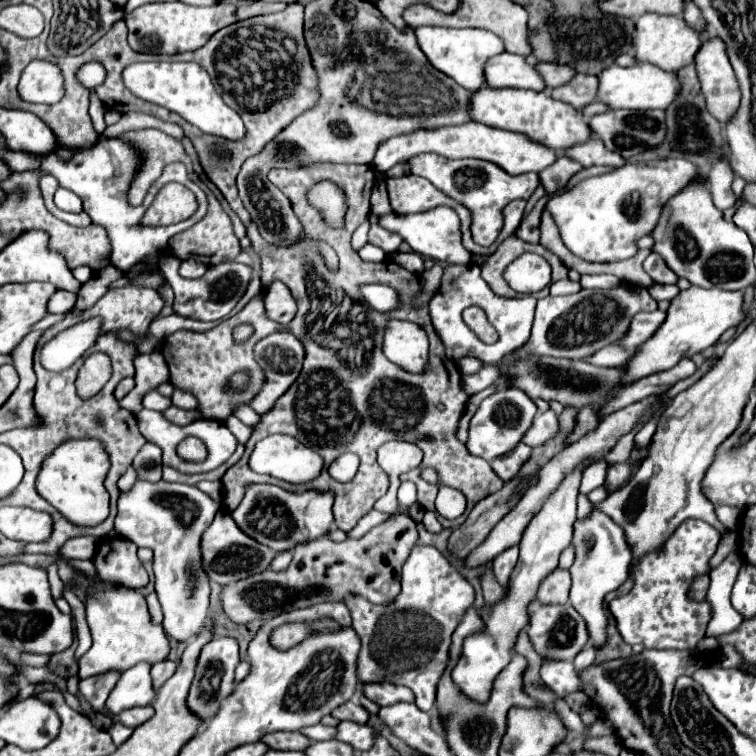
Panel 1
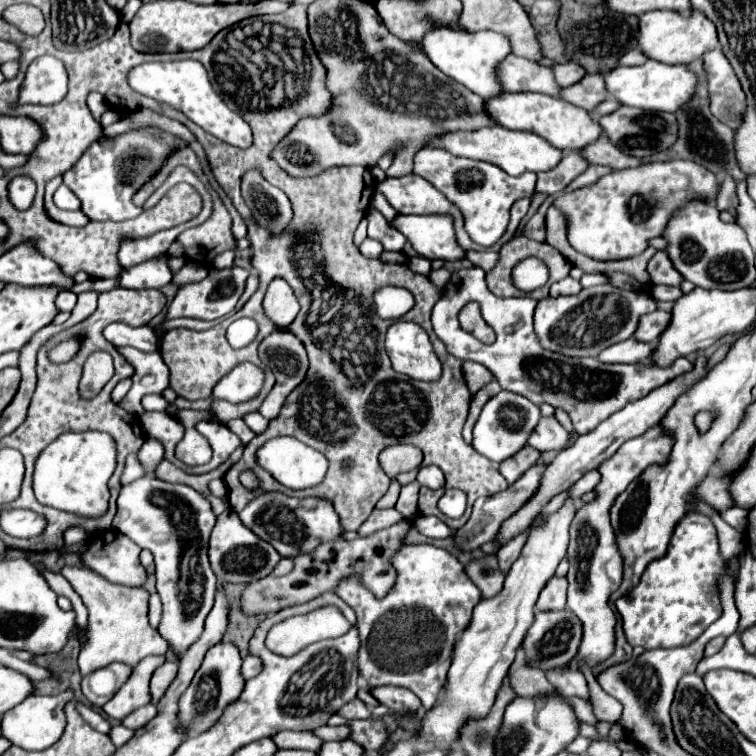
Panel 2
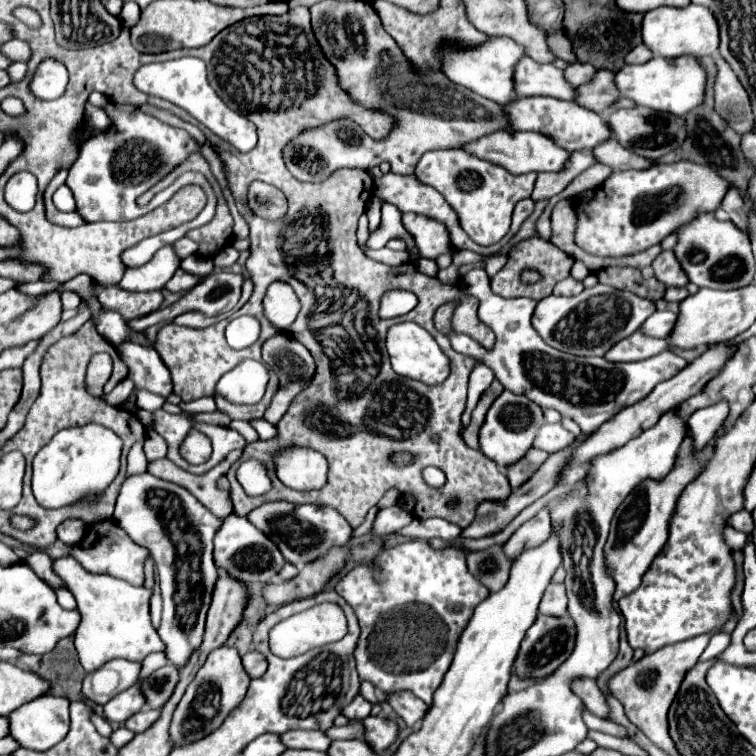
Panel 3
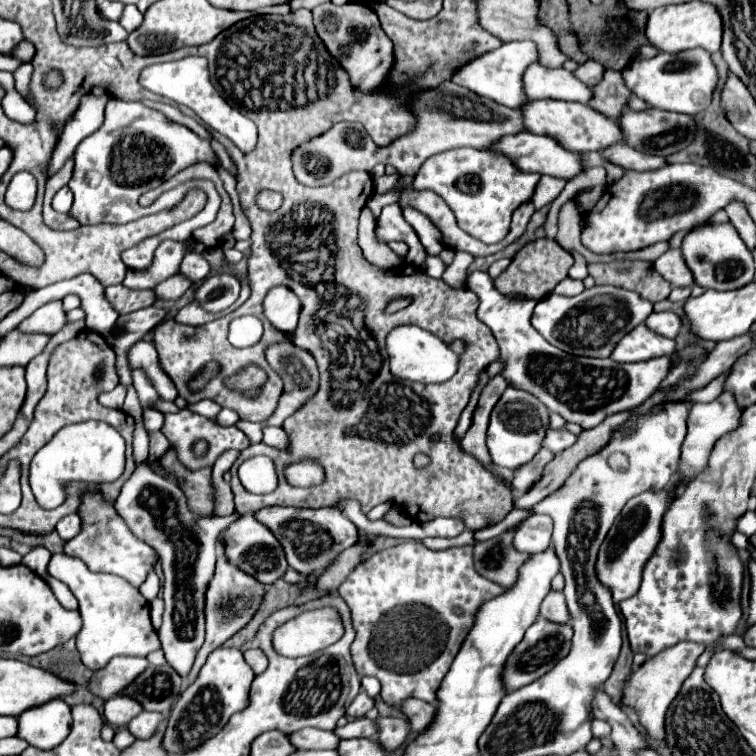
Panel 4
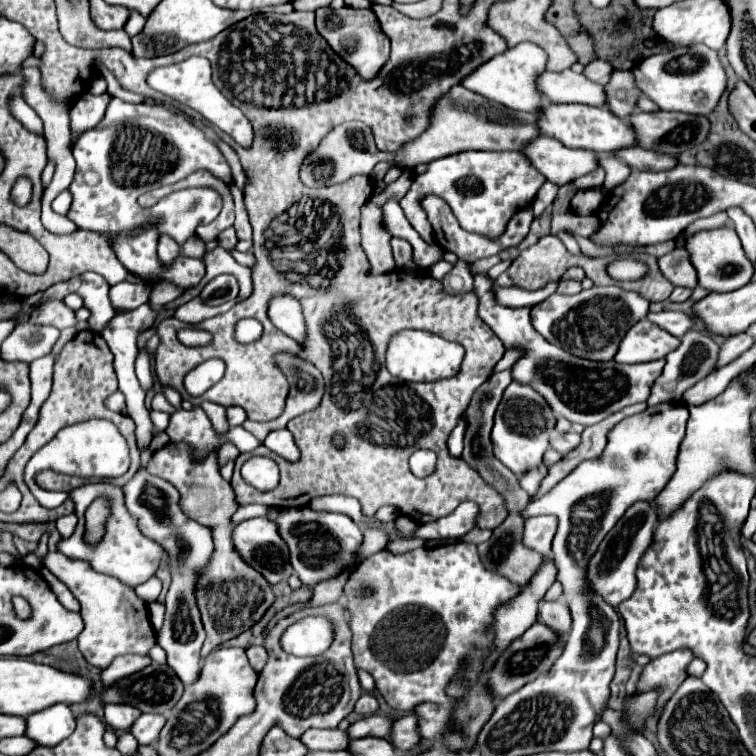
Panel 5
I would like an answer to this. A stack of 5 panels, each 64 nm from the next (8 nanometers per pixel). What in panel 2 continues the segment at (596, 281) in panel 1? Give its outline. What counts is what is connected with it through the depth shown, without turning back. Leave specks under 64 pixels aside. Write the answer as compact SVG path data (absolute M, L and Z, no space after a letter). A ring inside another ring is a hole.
M584 274L580 280L582 288L592 288L598 284L608 284L608 276L606 274Z

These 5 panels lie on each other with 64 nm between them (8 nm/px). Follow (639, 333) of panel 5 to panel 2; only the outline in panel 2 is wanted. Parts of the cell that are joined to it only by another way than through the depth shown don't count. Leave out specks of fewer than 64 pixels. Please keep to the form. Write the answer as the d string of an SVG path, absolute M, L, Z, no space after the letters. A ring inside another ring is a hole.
M628 338L620 344L608 346L604 352L598 354L598 360L604 364L636 364L646 360L652 354L654 344L644 344L634 338Z

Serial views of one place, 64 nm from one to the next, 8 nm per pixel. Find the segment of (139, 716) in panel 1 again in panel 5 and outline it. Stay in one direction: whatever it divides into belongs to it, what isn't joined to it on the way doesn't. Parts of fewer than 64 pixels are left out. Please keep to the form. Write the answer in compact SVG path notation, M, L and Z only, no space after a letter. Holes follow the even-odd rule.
M140 714L140 718L132 724L130 732L138 740L138 744L152 744L158 740L158 734L164 724L166 718L162 714Z

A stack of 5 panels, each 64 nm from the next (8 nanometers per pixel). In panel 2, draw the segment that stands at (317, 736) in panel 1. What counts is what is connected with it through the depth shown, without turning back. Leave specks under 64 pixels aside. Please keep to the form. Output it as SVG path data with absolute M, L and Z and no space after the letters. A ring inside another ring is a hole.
M320 726L320 728L312 730L312 732L324 742L328 742L328 740L344 740L348 736L346 726Z

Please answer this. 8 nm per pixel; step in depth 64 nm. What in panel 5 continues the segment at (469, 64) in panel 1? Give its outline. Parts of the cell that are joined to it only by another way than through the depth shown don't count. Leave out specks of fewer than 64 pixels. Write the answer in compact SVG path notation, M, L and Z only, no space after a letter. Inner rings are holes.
M520 42L512 48L506 48L502 54L490 58L488 62L484 62L482 66L478 66L472 74L468 74L462 80L462 86L486 96L488 100L494 100L506 108L512 110L524 110L524 112L538 112L542 102L542 96L536 92L534 86L534 78L546 70L546 56L544 50L540 50L536 44L532 42Z

